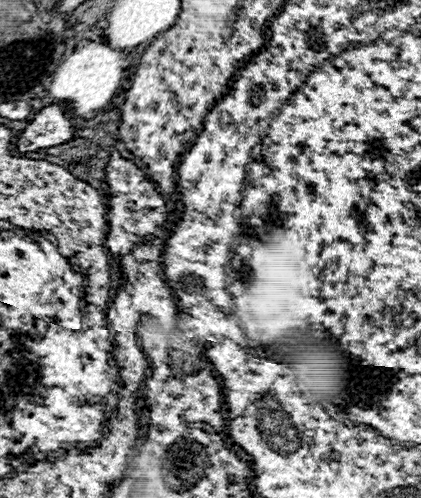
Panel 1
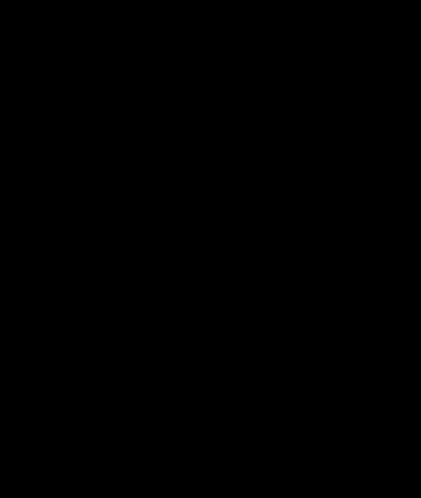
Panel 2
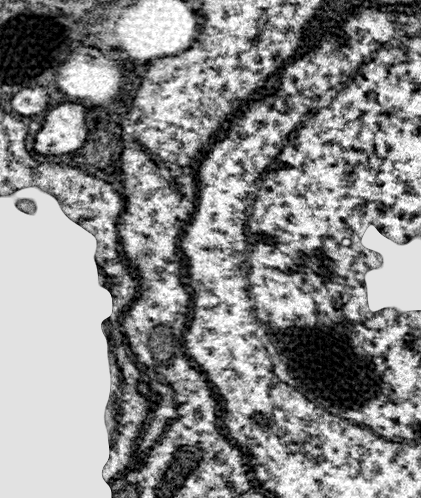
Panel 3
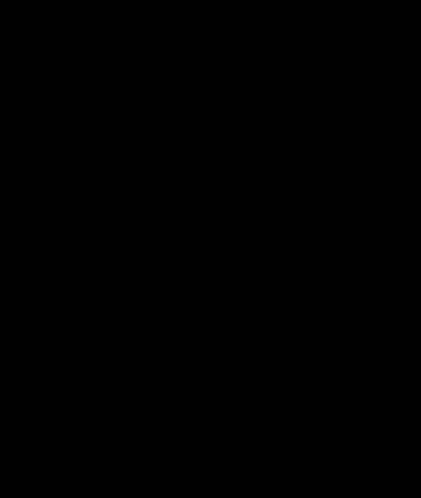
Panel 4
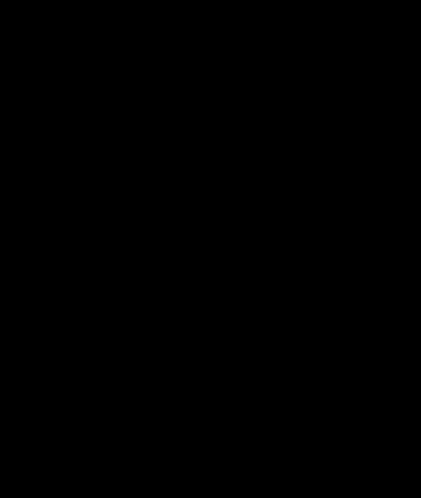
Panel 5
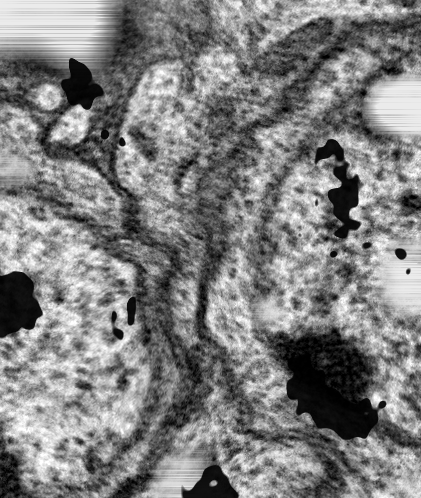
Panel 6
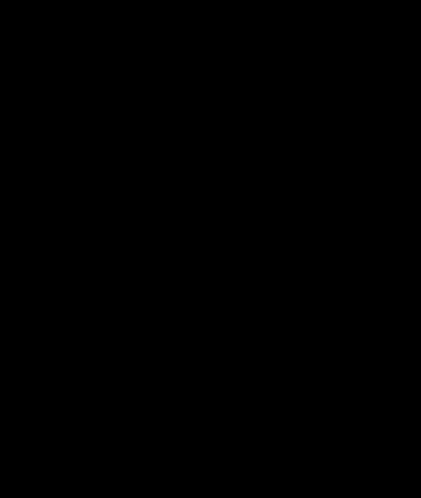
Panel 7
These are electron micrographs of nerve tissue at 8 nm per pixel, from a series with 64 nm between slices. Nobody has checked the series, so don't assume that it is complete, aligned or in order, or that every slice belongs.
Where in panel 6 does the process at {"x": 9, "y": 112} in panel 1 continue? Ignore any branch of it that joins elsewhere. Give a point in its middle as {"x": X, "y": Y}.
{"x": 49, "y": 97}

